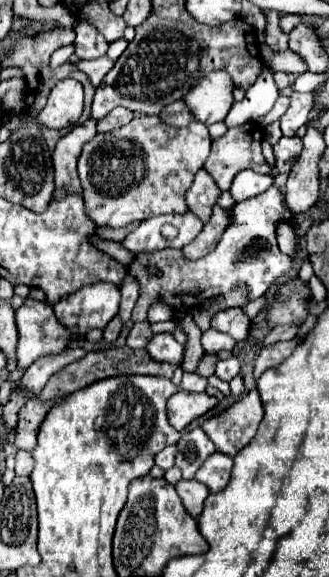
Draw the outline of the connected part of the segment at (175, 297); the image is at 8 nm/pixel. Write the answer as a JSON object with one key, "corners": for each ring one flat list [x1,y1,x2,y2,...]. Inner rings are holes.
{"corners":[[271,186,257,198,233,204,231,208,227,208,227,214,229,214,229,226,223,232,219,244,215,246,213,252,195,262,183,260,181,252,175,248,155,250,155,254,151,256,137,254,133,258,133,262,129,264,129,274,139,282,141,288,139,300,133,308,133,318,131,318,133,322,147,322,147,310,151,304,159,302,175,310,193,308,199,304,199,294,201,300,205,294,209,300,233,292,239,286,245,286,249,300,257,300,279,276,291,270,291,258,279,250,275,240,275,224,281,220,283,214,283,200,277,186],[147,268,151,270,159,268,163,274,155,276,153,272,147,272]]}

